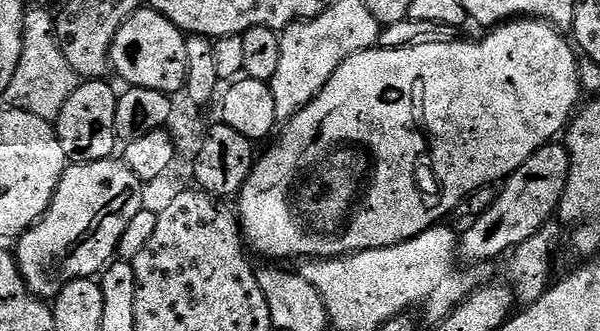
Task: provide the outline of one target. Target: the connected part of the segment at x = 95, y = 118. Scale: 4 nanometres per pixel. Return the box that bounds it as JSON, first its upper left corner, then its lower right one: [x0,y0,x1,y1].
[56,79,120,164]

